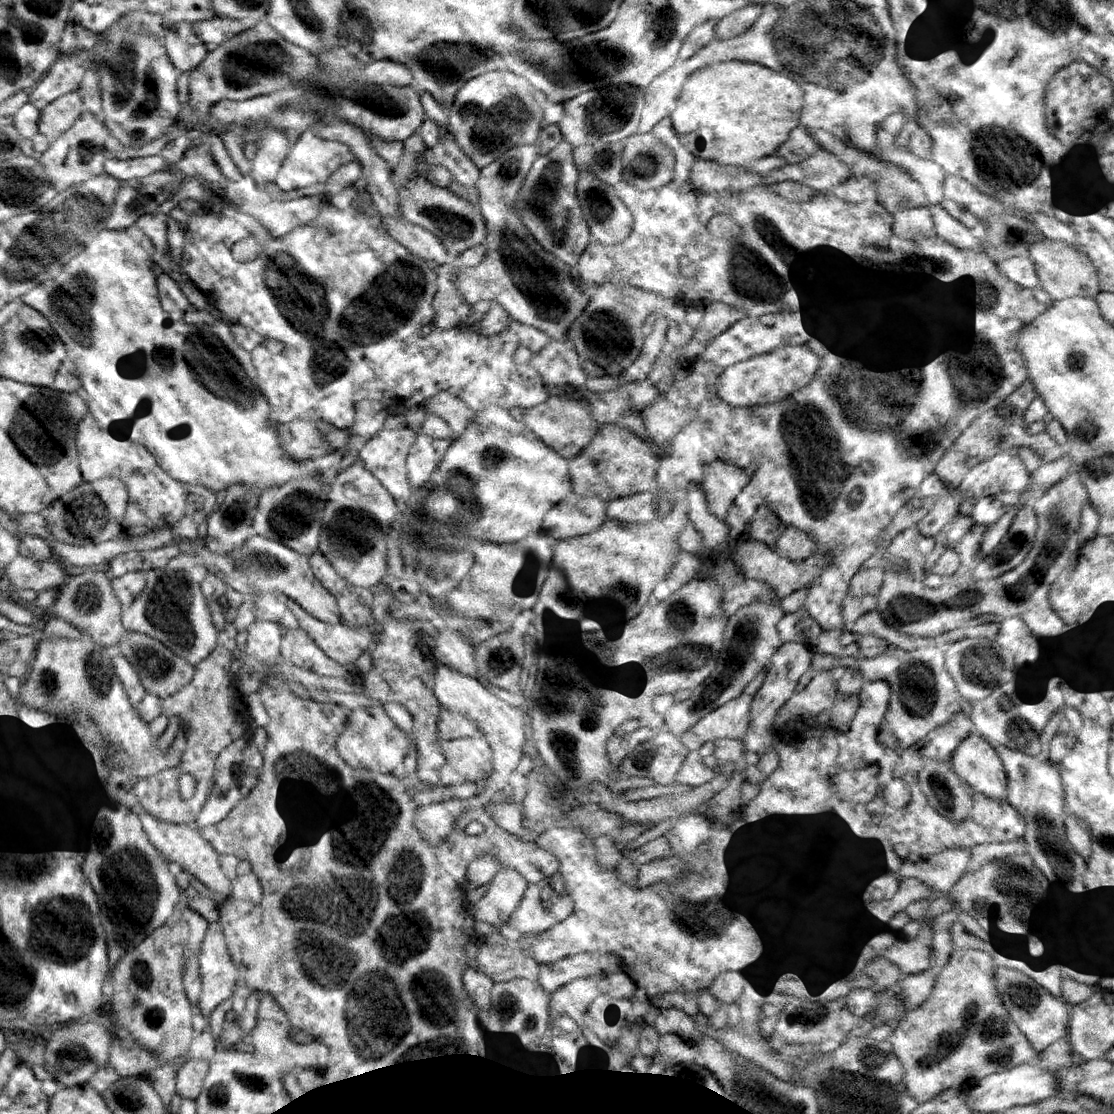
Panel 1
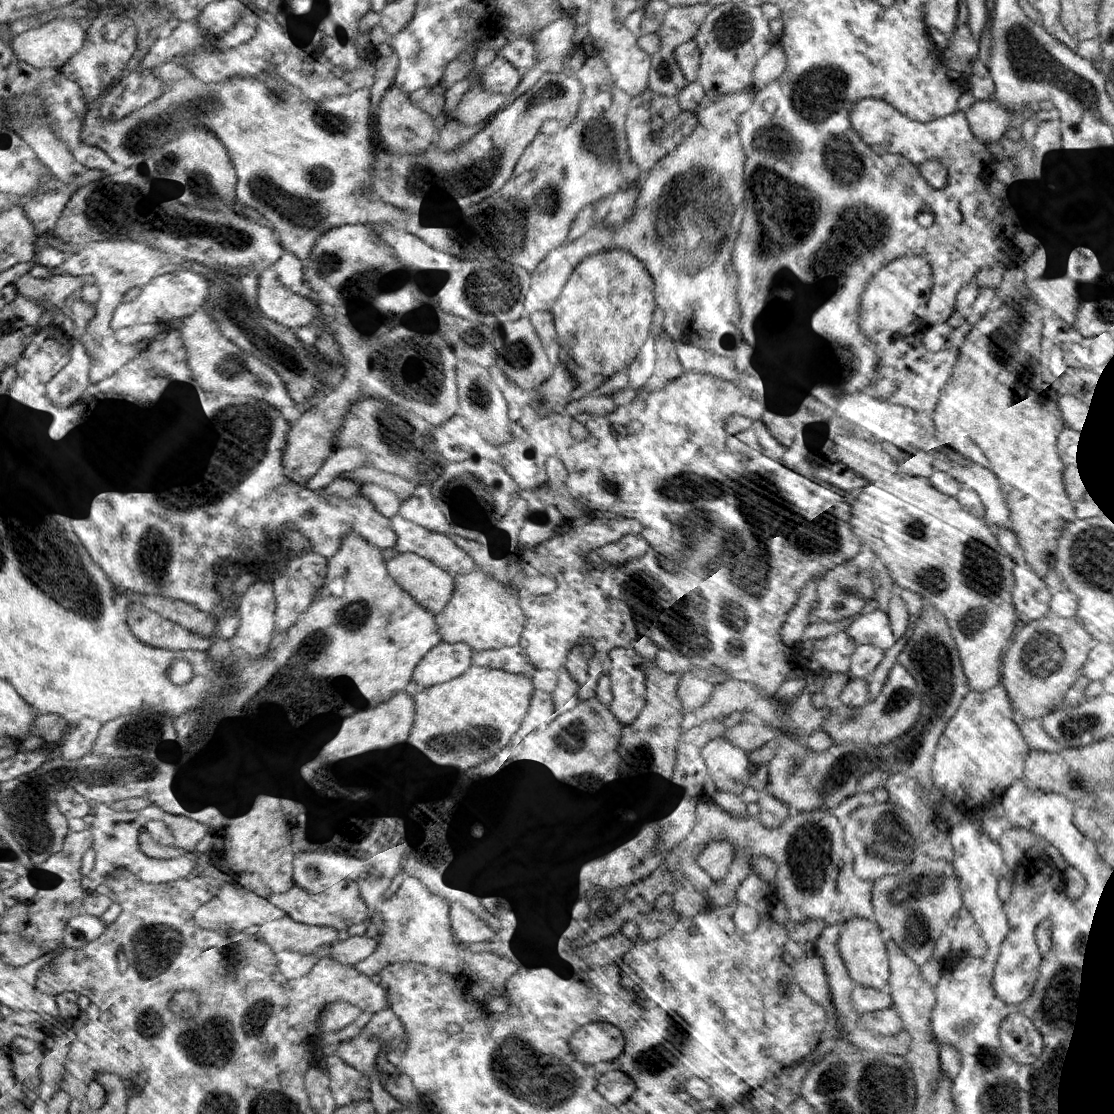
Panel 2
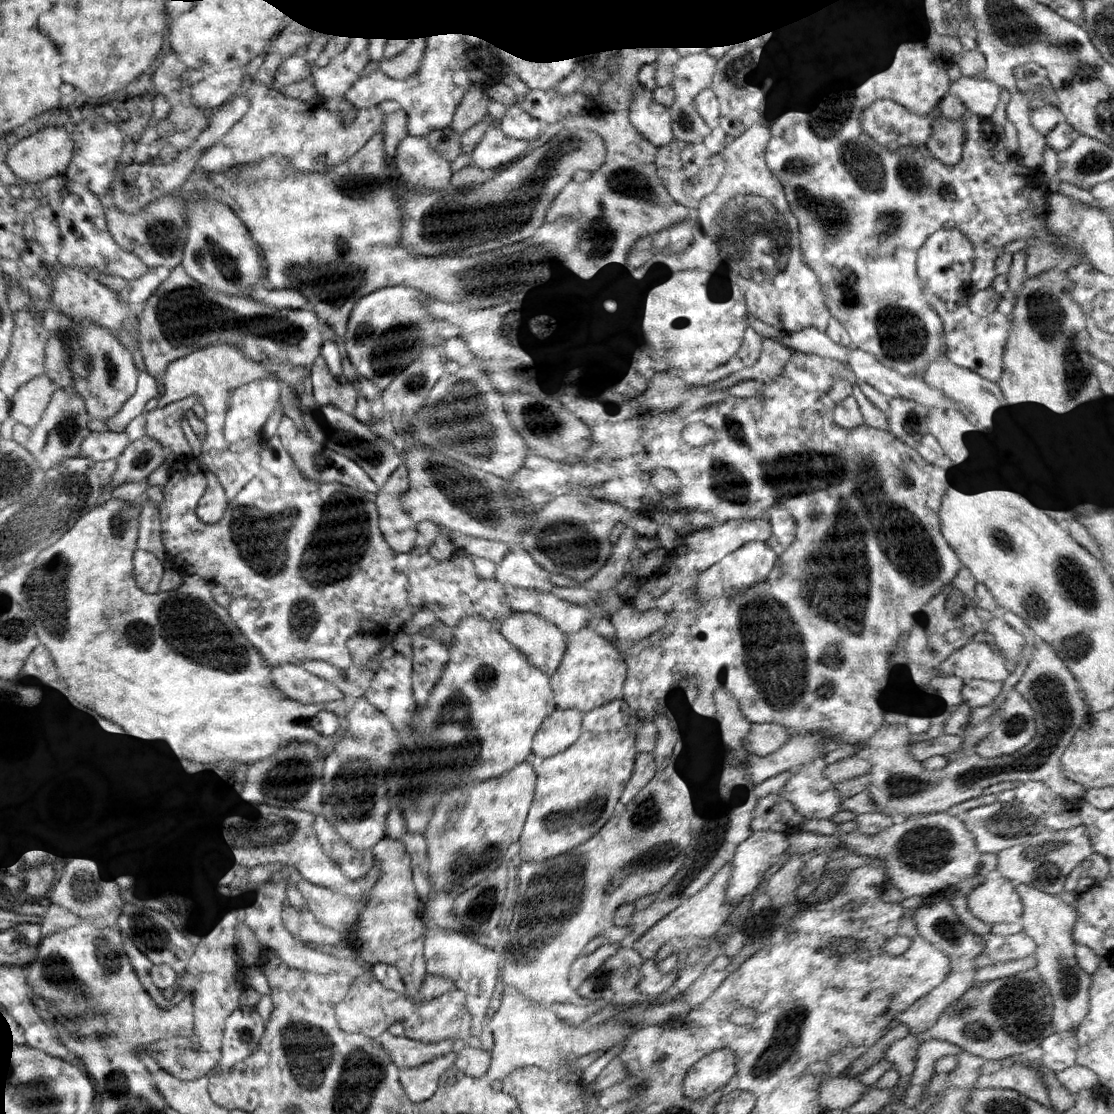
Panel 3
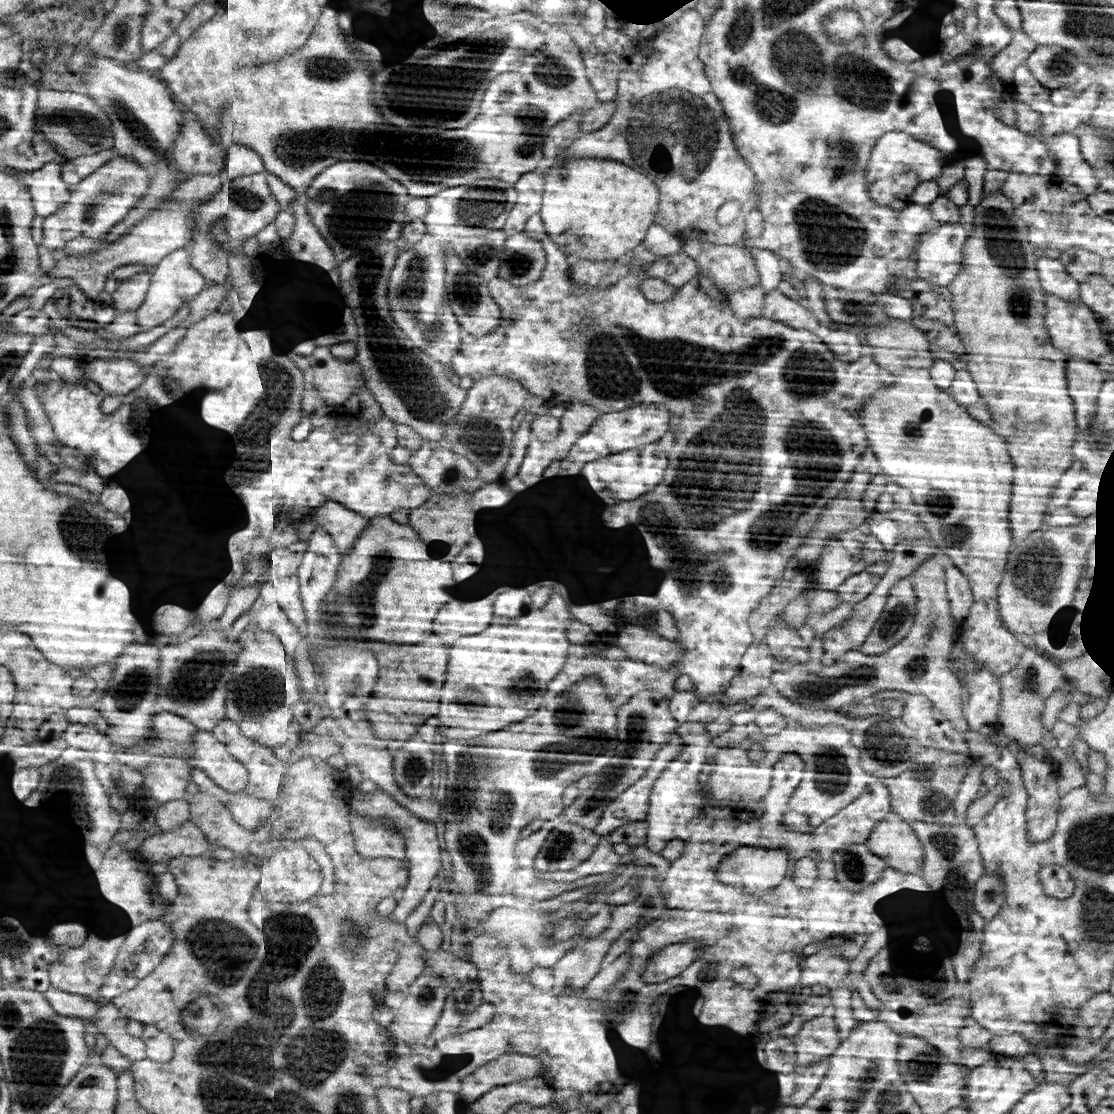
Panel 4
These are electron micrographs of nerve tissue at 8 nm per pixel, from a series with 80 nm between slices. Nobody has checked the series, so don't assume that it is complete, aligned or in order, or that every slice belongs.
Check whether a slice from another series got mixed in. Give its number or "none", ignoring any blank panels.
none

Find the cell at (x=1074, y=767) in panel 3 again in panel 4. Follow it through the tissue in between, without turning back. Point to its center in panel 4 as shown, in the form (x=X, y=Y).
(x=983, y=634)

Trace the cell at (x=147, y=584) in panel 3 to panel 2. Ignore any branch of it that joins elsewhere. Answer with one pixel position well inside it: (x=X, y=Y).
(x=211, y=495)

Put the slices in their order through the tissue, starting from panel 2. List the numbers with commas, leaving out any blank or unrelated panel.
2, 3, 1, 4

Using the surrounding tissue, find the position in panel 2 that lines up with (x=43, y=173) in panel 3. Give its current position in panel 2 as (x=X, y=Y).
(x=41, y=64)

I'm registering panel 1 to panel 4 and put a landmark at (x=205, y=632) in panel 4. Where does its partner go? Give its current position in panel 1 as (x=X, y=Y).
(x=311, y=469)

